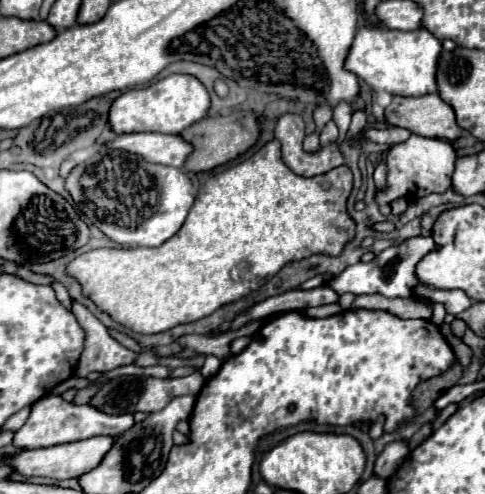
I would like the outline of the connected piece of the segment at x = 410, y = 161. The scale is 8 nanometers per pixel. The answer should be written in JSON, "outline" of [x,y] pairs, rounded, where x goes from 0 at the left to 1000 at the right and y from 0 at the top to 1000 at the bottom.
{"outline":[[[847,271],[839,287],[806,296],[798,308],[798,377],[794,385],[773,393],[786,429],[802,437],[806,433],[802,413],[827,397],[835,397],[839,405],[868,405],[889,389],[913,393],[930,385],[930,352],[938,348],[938,324],[942,324],[942,304],[934,287],[909,279],[872,279]]]}

